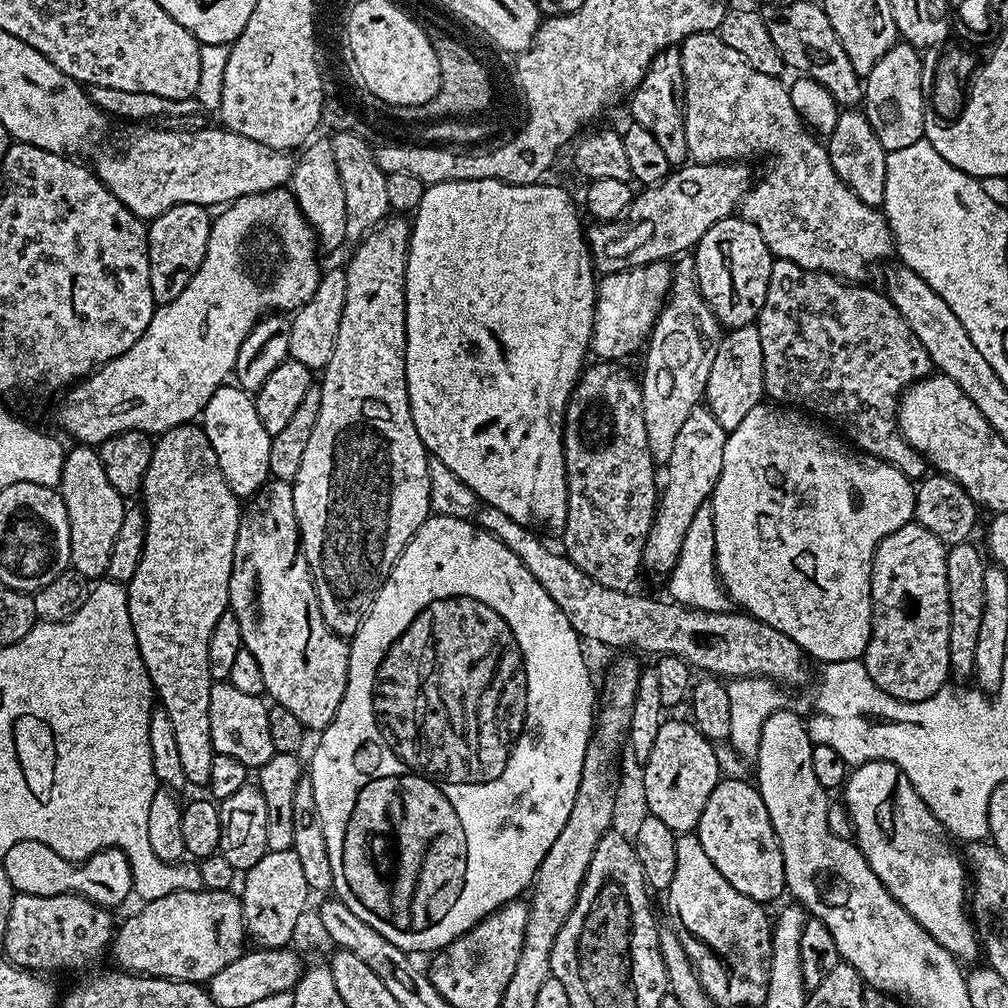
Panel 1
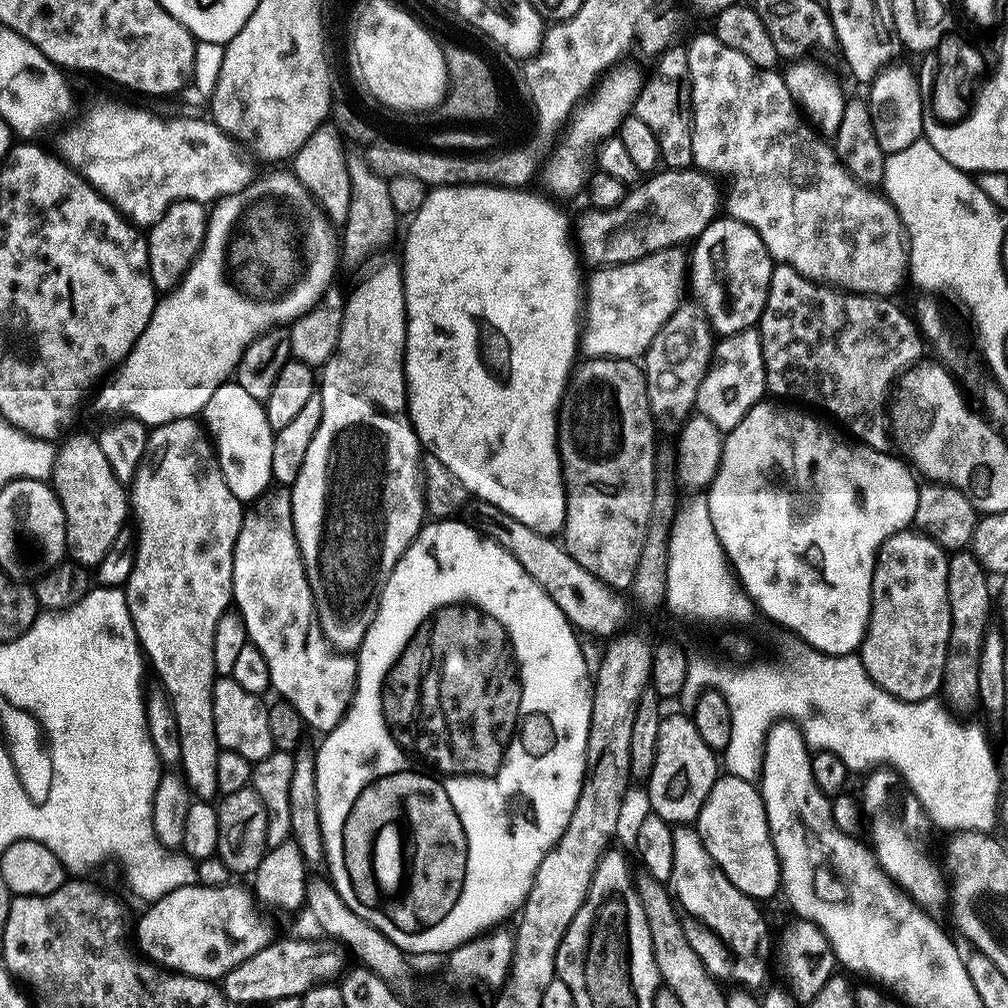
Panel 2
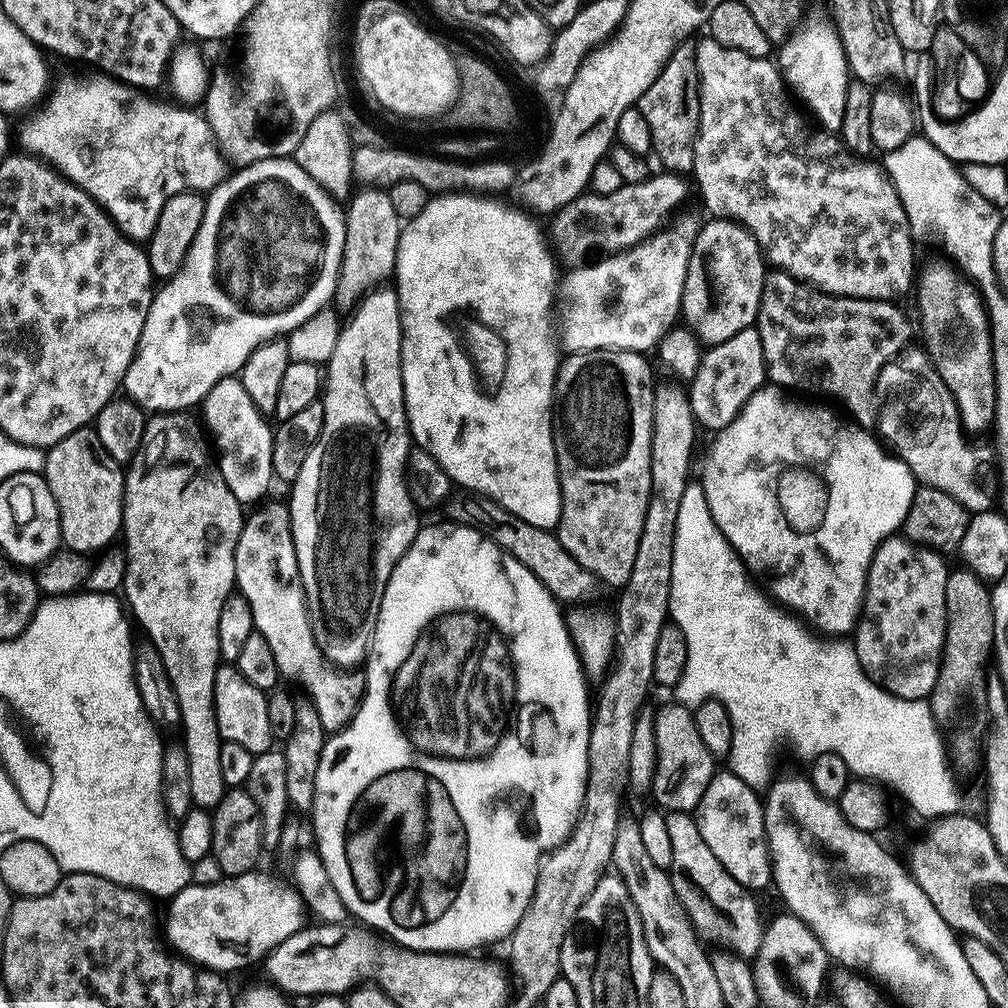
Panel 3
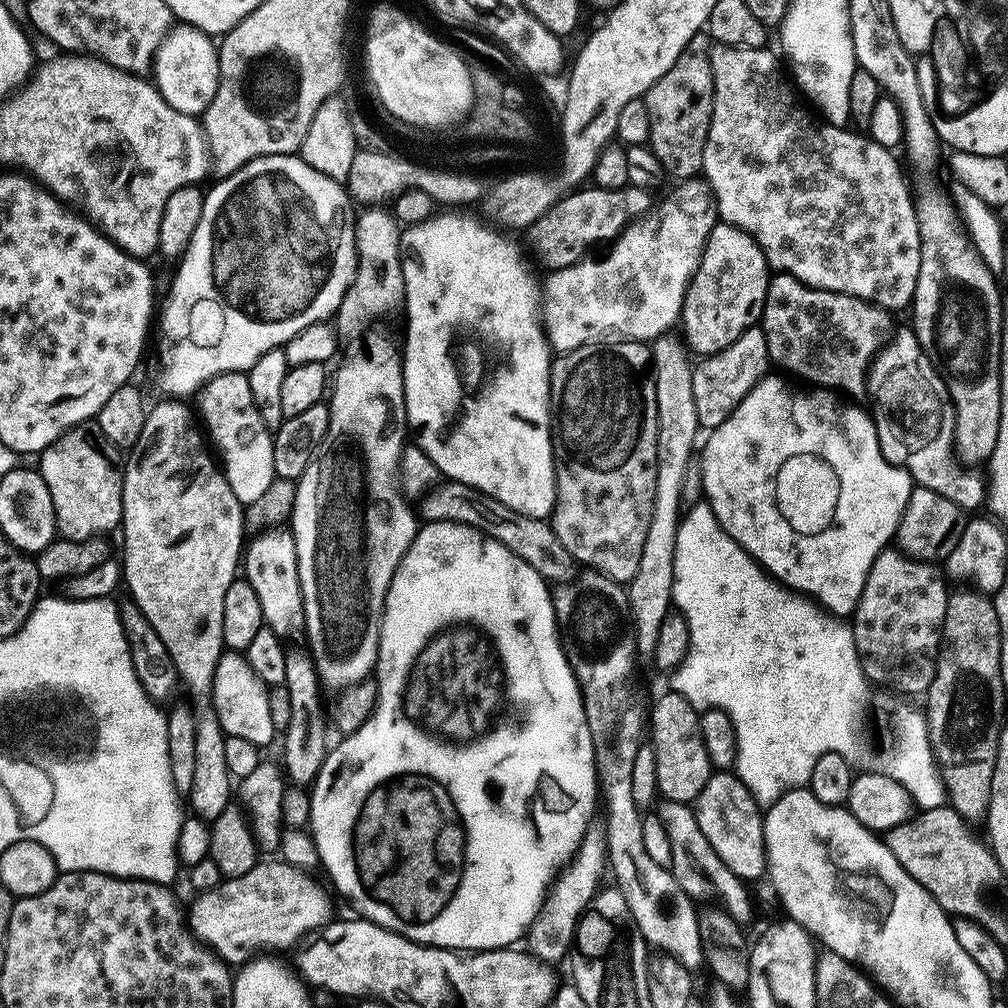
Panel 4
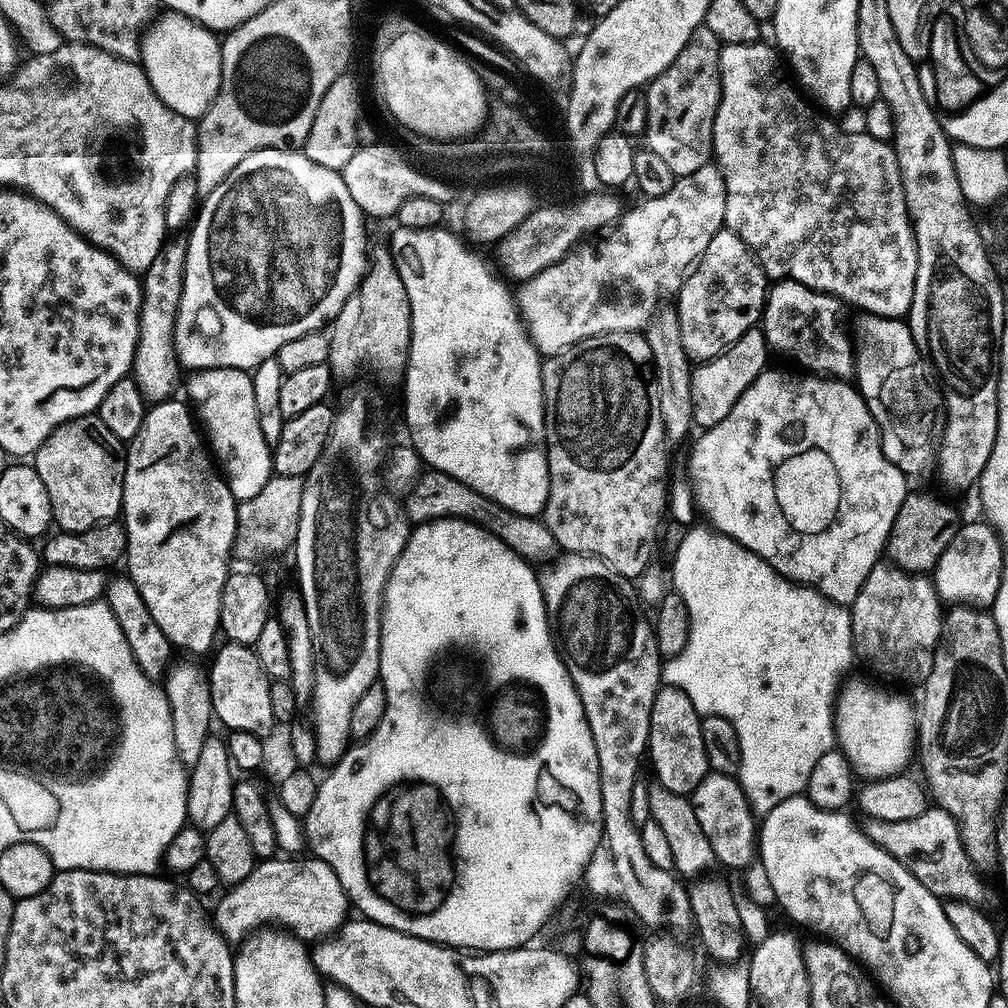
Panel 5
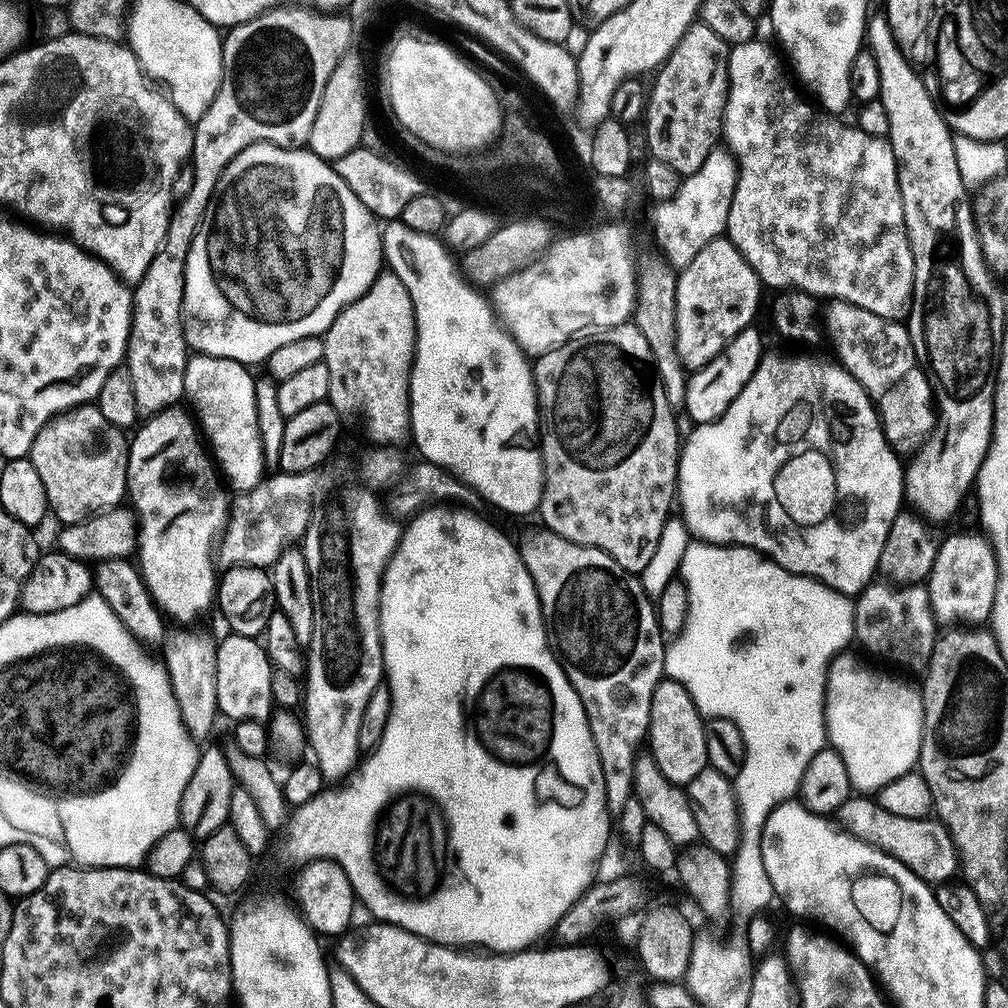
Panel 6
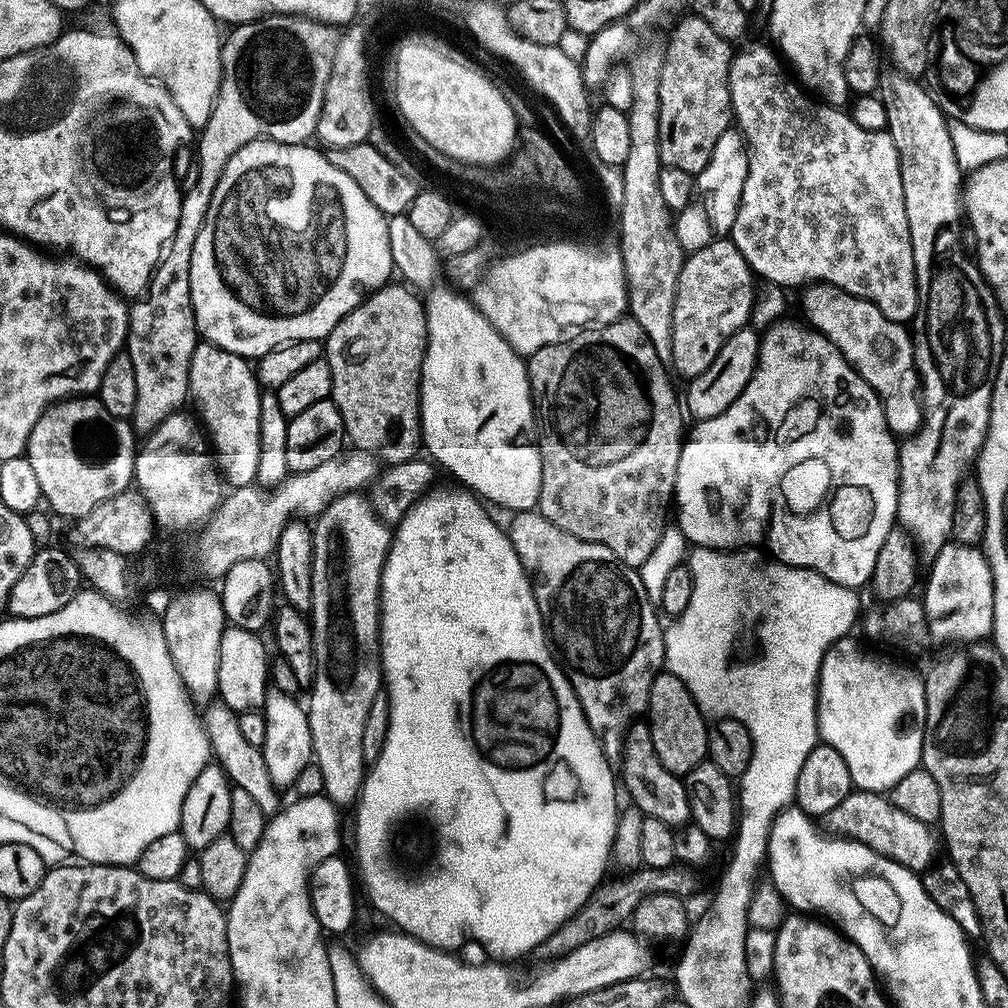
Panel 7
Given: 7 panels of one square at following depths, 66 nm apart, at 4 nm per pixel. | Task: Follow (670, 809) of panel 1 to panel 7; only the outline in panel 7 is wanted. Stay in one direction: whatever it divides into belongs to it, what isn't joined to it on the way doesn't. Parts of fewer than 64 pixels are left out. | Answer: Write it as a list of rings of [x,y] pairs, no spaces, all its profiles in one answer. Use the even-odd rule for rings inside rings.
[[[660,670],[652,676],[652,685],[646,697],[646,723],[654,738],[654,750],[675,776],[694,770],[694,766],[705,763],[708,755],[708,729],[705,713],[701,712],[690,690],[672,672]]]

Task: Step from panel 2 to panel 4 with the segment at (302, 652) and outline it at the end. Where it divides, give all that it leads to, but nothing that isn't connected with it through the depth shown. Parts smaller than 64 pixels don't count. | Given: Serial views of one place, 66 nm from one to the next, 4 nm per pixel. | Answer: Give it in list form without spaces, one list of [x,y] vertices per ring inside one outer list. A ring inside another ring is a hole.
[[[286,530],[263,533],[253,540],[256,541],[252,545],[249,543],[243,553],[242,572],[248,584],[254,586],[258,594],[265,625],[269,628],[283,630],[291,626],[292,619],[295,616],[297,619],[302,608],[300,575],[296,569],[296,543],[291,533]]]

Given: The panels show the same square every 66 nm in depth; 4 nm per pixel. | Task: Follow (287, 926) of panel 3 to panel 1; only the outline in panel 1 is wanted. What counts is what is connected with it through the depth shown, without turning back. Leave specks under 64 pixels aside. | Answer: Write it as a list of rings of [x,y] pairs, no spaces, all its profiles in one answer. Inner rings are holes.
[[[201,890],[199,892],[175,892],[174,894],[166,894],[166,898],[158,898],[157,900],[149,900],[143,905],[141,912],[136,912],[124,925],[117,927],[114,932],[114,939],[110,945],[111,955],[116,955],[116,960],[121,969],[143,974],[145,976],[165,976],[167,980],[191,980],[193,982],[207,982],[212,979],[214,974],[218,974],[218,970],[222,970],[222,966],[226,966],[230,962],[234,962],[245,951],[246,931],[243,918],[243,906],[241,901],[237,899],[231,891],[227,892],[209,892]]]

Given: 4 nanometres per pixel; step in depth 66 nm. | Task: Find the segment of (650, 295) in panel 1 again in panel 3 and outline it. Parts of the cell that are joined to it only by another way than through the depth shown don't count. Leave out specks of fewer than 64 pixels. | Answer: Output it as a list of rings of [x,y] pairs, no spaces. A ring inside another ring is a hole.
[[[633,247],[604,259],[608,260],[573,267],[569,271],[572,273],[559,281],[559,343],[568,354],[595,348],[626,348],[632,352],[651,353],[651,348],[659,345],[660,339],[681,315],[676,296],[648,296],[648,292],[640,292],[640,276],[644,276],[640,264],[644,264],[644,256]]]

